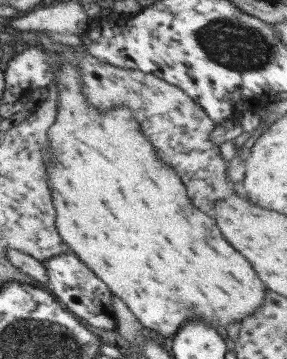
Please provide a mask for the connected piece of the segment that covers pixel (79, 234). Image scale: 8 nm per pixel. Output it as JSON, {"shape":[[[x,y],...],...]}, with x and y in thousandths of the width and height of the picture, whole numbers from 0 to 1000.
{"shape":[[[171,111],[129,114],[122,131],[150,131],[150,136],[171,136],[174,142],[199,142],[220,153],[220,178],[185,228],[195,228],[199,253],[206,253],[206,301],[199,301],[199,329],[185,340],[185,357],[167,362],[171,390],[178,390],[178,407],[185,407],[185,435],[178,446],[157,432],[157,448],[164,448],[164,482],[171,482],[171,518],[178,518],[178,552],[185,571],[192,571],[192,624],[199,632],[199,649],[206,657],[240,682],[247,702],[268,710],[282,730],[293,730],[376,799],[380,808],[401,825],[422,830],[443,858],[463,869],[470,886],[519,922],[540,928],[540,939],[561,950],[571,942],[596,942],[603,930],[638,908],[652,903],[659,891],[707,891],[707,897],[735,897],[728,908],[742,914],[791,914],[798,903],[819,903],[819,897],[840,897],[854,880],[895,869],[923,836],[923,791],[902,780],[902,769],[889,763],[882,741],[861,730],[854,713],[826,702],[791,674],[791,666],[770,652],[763,632],[753,627],[753,613],[728,596],[700,591],[659,546],[652,546],[648,524],[634,501],[617,490],[617,482],[596,462],[582,457],[561,457],[561,435],[547,432],[547,421],[533,418],[526,407],[523,384],[512,390],[505,373],[491,359],[491,345],[463,329],[456,306],[443,295],[429,301],[394,301],[380,312],[345,312],[338,301],[324,301],[289,251],[282,251],[282,189],[279,170],[261,162],[261,148],[282,142],[289,134],[279,128],[233,128],[216,120],[178,117]]]}

